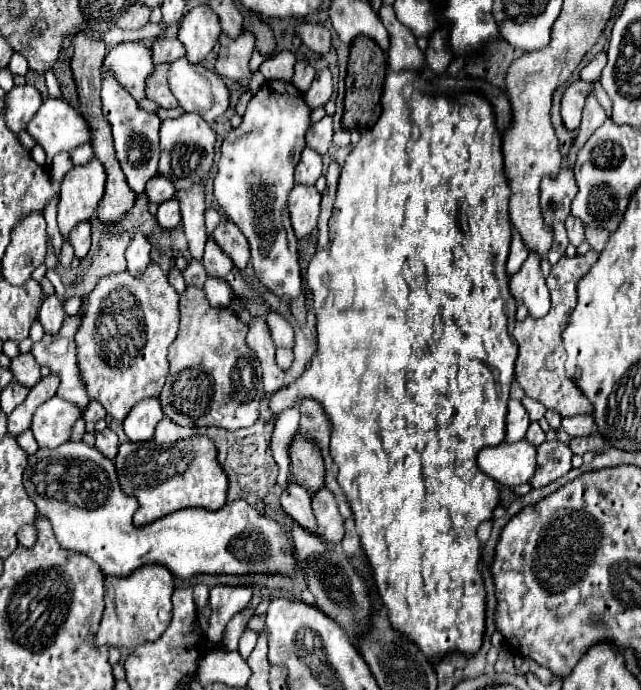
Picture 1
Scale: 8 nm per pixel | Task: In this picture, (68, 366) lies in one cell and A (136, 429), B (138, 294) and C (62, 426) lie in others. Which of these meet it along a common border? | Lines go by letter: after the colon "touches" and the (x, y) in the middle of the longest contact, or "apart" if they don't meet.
A: apart
B: touches (77, 355)
C: touches (70, 401)

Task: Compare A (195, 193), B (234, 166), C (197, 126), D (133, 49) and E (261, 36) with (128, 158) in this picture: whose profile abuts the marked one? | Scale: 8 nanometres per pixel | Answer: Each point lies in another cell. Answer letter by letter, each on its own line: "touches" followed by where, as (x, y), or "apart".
A: apart
B: apart
C: touches (158, 148)
D: touches (121, 84)
E: apart

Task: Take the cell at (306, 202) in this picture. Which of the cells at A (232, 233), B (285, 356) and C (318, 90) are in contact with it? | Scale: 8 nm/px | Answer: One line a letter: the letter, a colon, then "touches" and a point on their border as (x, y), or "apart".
A: apart
B: apart
C: apart

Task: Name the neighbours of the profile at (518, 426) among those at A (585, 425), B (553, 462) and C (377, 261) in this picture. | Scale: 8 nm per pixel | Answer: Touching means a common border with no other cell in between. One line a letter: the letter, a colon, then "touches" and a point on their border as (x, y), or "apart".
A: apart
B: apart
C: touches (505, 419)

